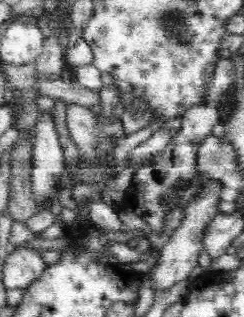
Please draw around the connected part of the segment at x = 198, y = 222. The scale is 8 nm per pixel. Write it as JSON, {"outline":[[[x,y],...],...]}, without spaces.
{"outline":[[[206,178],[209,180],[209,186],[205,191],[204,195],[201,195],[198,199],[195,200],[194,203],[189,205],[188,207],[184,207],[184,218],[182,218],[182,222],[180,222],[180,226],[176,226],[174,231],[169,233],[170,240],[164,244],[164,247],[160,251],[160,259],[154,268],[149,270],[149,284],[151,284],[153,288],[153,292],[157,290],[170,288],[173,284],[178,284],[178,282],[188,280],[190,276],[190,272],[199,265],[199,256],[204,251],[204,232],[207,231],[209,223],[212,222],[213,217],[216,217],[219,214],[218,205],[220,204],[220,195],[222,194],[221,189],[223,188],[222,182],[216,182],[211,178]]]}

